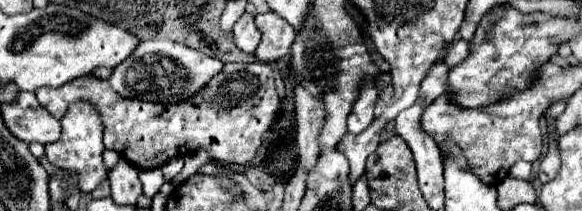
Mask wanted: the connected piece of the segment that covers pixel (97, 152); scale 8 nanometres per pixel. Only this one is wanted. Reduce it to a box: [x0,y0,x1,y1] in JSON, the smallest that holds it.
[45,103,107,193]

